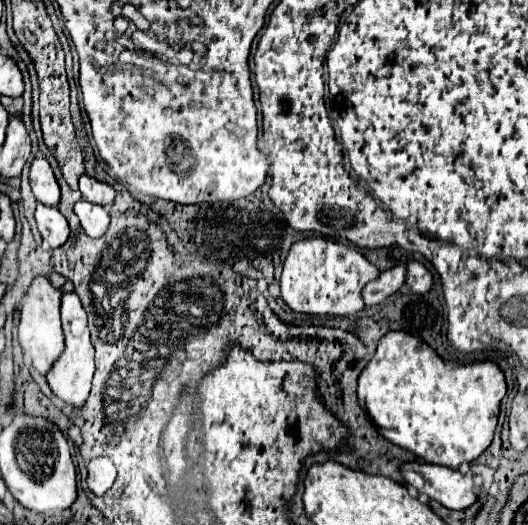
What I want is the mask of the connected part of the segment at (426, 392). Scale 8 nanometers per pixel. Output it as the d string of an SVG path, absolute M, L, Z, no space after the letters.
M404 331L386 333L374 357L368 361L358 377L358 403L372 417L380 435L398 447L412 451L418 459L434 465L458 469L464 461L474 461L488 449L494 437L500 401L506 393L504 373L496 363L479 361L473 364L459 364L440 359L432 347L414 335Z

